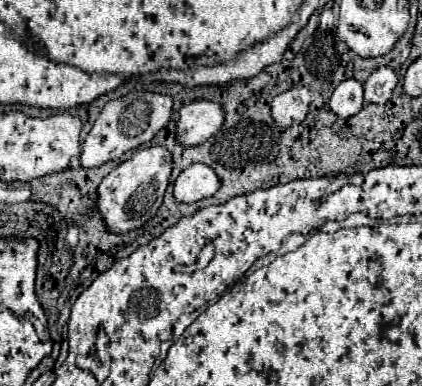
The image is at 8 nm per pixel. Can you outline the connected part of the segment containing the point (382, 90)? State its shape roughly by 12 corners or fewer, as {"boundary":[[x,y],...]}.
{"boundary":[[389,67],[365,83],[367,103],[387,103],[397,85]]}

